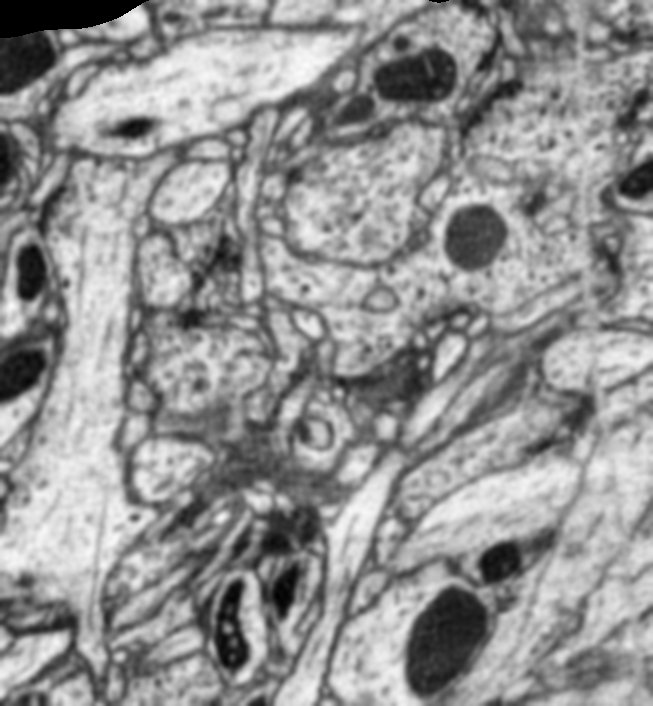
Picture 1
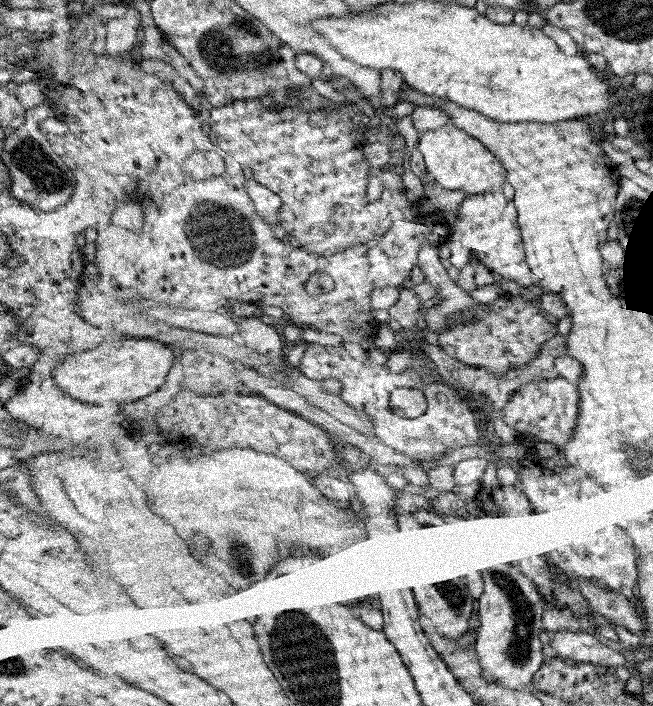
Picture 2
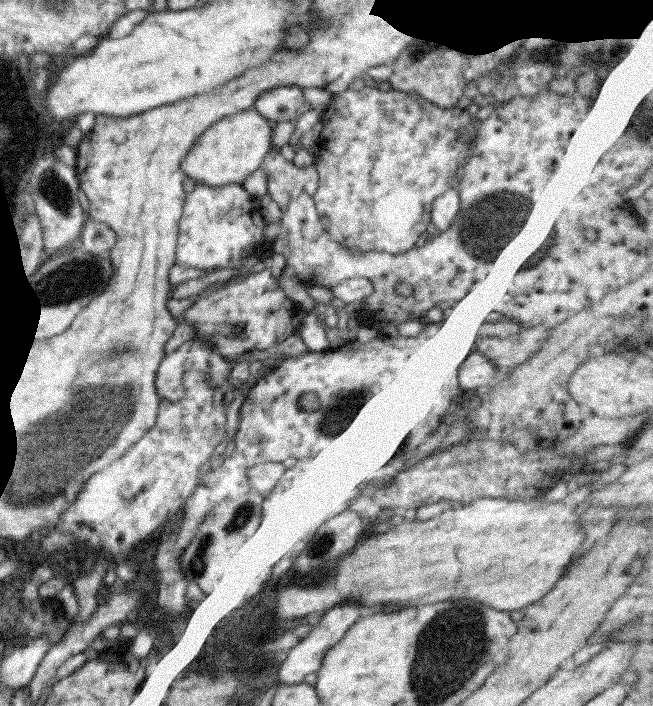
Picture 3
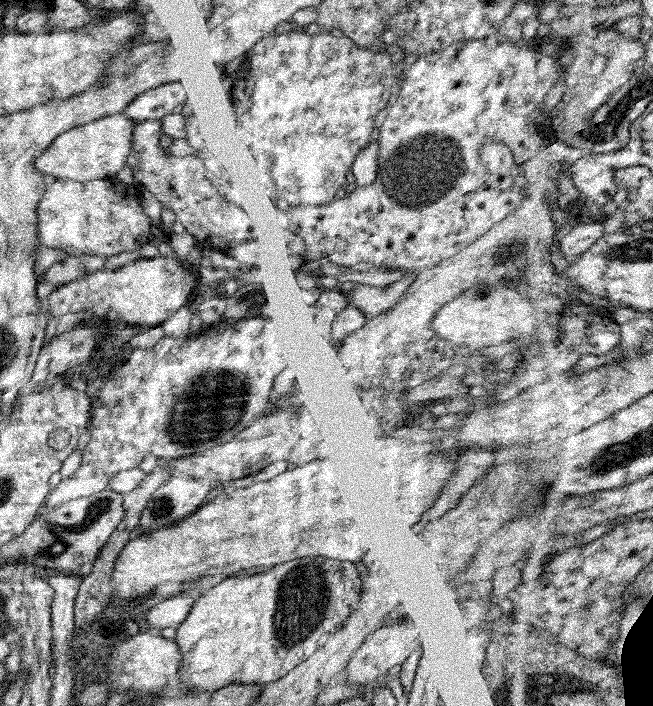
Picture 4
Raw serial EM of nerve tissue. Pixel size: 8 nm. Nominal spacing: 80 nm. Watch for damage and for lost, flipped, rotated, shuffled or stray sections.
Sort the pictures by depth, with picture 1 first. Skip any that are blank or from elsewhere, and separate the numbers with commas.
1, 2, 3, 4

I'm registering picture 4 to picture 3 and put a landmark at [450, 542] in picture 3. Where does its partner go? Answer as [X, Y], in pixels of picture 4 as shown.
[290, 501]

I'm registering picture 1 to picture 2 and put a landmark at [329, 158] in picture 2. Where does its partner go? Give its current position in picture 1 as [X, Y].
[322, 181]

